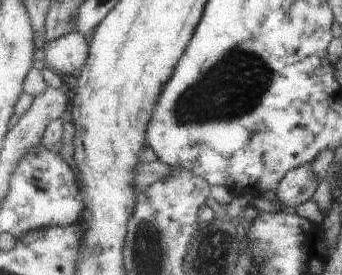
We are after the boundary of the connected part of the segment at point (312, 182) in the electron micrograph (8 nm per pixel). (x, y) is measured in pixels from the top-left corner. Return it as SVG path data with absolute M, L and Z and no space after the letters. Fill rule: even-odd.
M312 163L296 167L275 190L277 202L286 207L305 205L314 198L320 183L312 170Z

